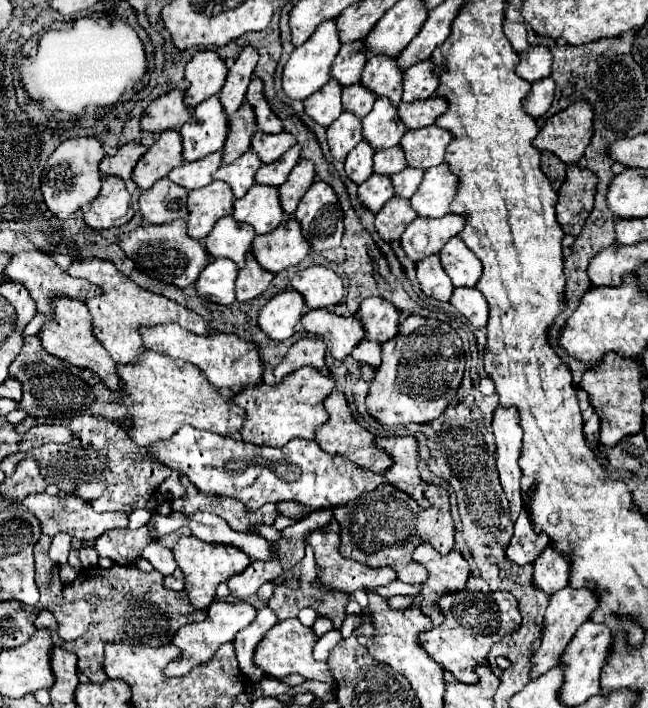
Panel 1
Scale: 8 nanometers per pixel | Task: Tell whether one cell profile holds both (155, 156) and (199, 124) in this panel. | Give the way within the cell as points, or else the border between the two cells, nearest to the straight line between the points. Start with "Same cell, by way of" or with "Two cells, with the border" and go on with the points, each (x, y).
Two cells, with the border (179, 130), (183, 143), (184, 159), (186, 159), (186, 162)

